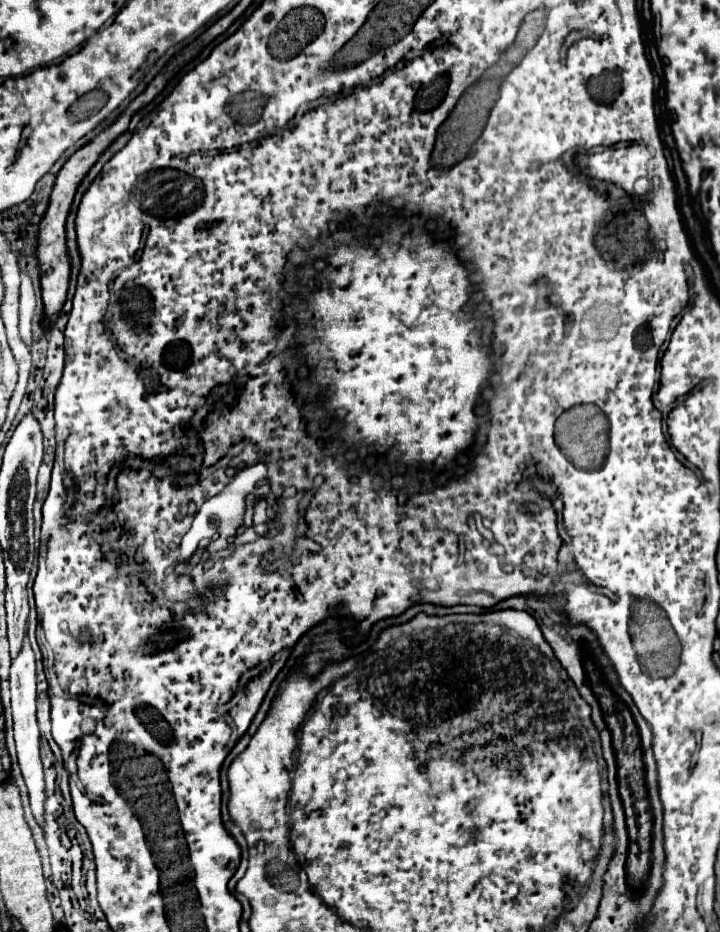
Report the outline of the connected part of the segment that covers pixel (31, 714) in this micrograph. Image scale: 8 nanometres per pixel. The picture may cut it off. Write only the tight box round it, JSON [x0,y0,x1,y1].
[10,642,44,828]

